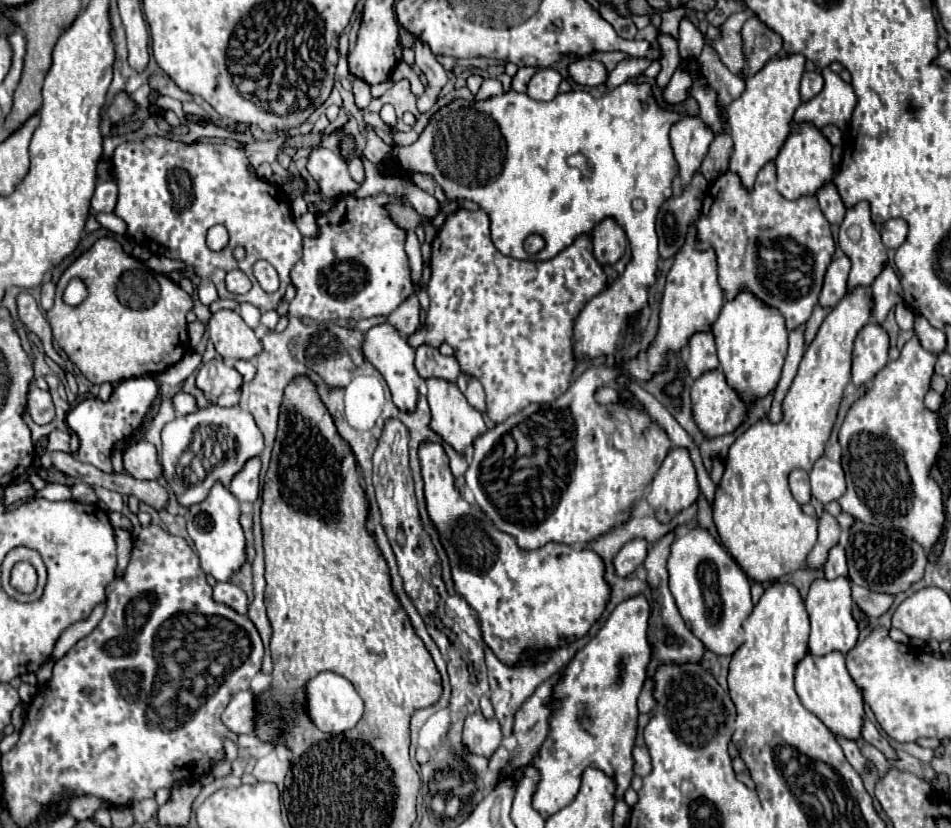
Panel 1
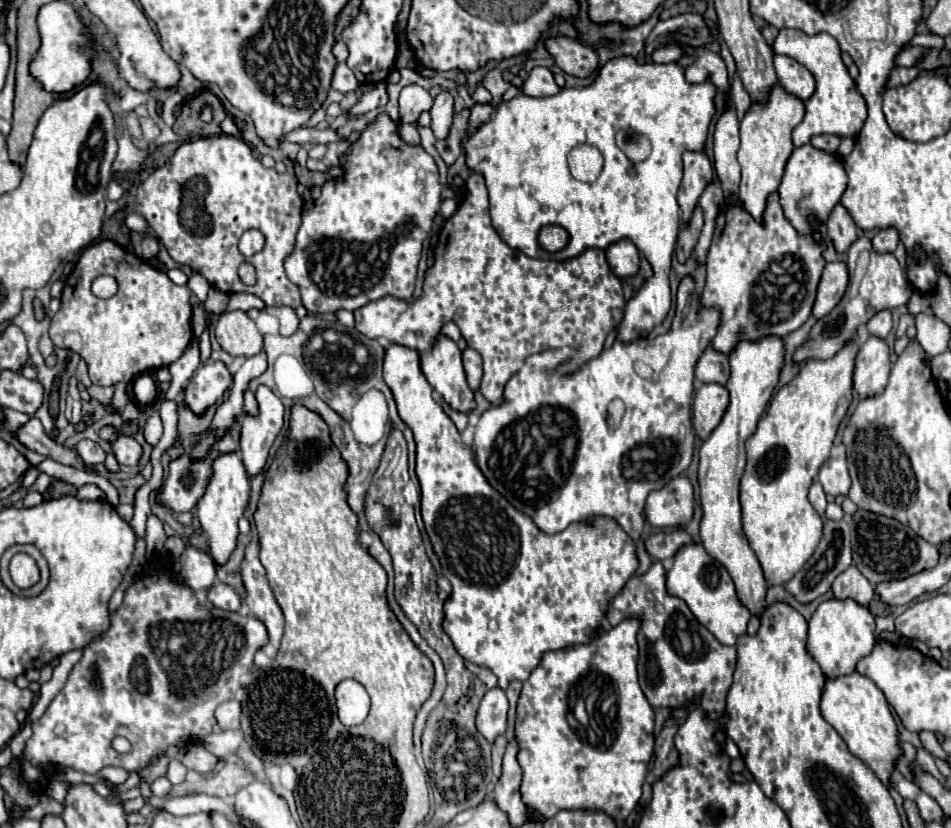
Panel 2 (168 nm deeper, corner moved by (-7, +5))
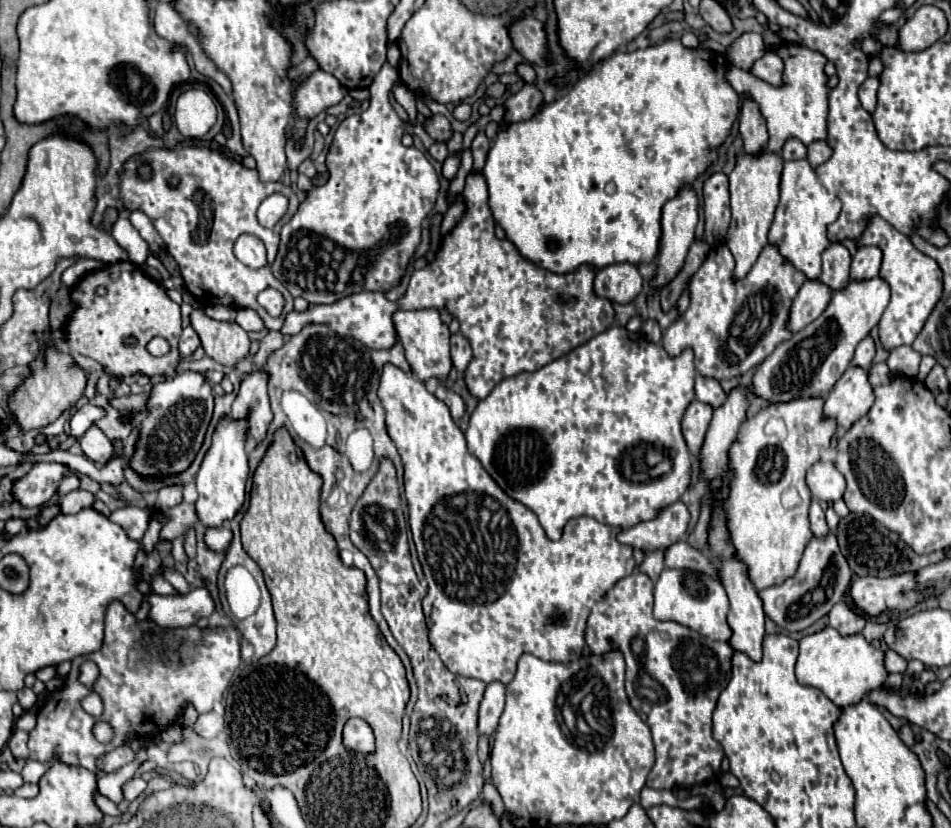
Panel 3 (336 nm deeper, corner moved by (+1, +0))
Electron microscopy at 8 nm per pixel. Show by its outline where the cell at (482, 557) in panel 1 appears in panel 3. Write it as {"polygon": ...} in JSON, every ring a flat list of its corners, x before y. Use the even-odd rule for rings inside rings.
{"polygon":[[386,365,378,397,386,409,388,435,404,463,408,523,428,581,428,595,422,607,428,621,430,645,448,671,484,683,502,681,508,685,516,673,516,661,524,653,538,653,540,659,554,663,580,659,590,609,604,599,616,581,636,571,632,549,616,539,620,529,598,523,592,517,576,517,566,523,562,539,548,539,538,517,508,497,482,463,468,453,466,437,450,417,448,407,428,393,414,373]]}

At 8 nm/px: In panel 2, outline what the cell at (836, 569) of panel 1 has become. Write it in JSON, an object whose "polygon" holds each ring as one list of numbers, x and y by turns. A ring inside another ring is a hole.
{"polygon":[[854,564,836,576,832,590,836,598,854,598,862,606,868,606,874,596,872,584,862,576,862,572]]}

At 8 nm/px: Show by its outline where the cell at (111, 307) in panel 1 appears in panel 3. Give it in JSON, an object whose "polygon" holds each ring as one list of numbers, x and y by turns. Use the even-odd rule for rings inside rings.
{"polygon":[[130,261,106,265,76,285,74,299,78,309,66,327,66,347,70,351,98,361,112,377,126,377,134,373,172,377,176,373,176,365,180,361,178,339,182,333,180,305,170,301,164,293,164,287,146,277,138,265],[98,287,106,287,104,297,96,293],[126,335,136,335,138,345,126,347,120,341],[154,337,164,337,170,343,170,353,162,357,148,355,146,343]]}

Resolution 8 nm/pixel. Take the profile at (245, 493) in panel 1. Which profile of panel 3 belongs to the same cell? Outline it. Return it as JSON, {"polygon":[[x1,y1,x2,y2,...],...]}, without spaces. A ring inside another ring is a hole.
{"polygon":[[256,367,240,383,240,391,232,405,232,417,246,417,250,413,250,433,256,443,266,437,268,423,272,421,270,401,268,401,268,373,264,367]]}

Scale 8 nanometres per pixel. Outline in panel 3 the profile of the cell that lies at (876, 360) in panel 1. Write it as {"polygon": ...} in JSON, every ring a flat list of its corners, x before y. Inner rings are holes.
{"polygon":[[850,367,836,381,834,389,826,397,824,417,834,419,838,427,850,429,858,419,862,419,874,403,874,391,868,381,868,371]]}

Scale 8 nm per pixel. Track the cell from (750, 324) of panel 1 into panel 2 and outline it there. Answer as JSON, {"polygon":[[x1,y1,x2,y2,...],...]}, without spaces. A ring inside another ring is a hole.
{"polygon":[[764,336,760,340,742,338,736,342,732,352,728,354,730,360,730,378,726,388,730,392,730,406,720,422,720,426,710,434,710,438,700,448,700,500,702,500,702,524,700,524,700,540,704,548,714,556,720,564,726,566,730,576,734,578,738,598,750,608,752,614,762,614,766,608,764,594,766,594,766,580,762,576,762,568,758,558,754,556,748,540,742,532,740,522,740,502,738,502,738,484,746,464,744,442,754,432,760,414,764,412,776,384,780,372,784,368,786,346,780,336]]}

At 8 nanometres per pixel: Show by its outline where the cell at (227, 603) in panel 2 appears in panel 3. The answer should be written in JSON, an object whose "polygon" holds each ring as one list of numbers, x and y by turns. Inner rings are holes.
{"polygon":[[142,585,140,589,142,589,142,593,148,597,148,601,150,601,148,619,154,621,160,629,190,627,190,625,196,625,196,621,198,621,200,617,210,617,210,615,214,613,214,601,212,601,212,597,210,597,210,593,208,593,206,589,190,589,190,593,178,595,176,599,156,595,156,593,150,589,150,585]]}

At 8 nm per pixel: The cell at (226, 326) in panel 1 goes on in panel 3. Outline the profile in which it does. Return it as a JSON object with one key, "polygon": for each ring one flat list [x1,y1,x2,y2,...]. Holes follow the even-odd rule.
{"polygon":[[202,307,192,309,190,325,200,337,200,343,206,355,212,357,220,365,234,367,250,351,248,333,240,325,216,321,208,317]]}

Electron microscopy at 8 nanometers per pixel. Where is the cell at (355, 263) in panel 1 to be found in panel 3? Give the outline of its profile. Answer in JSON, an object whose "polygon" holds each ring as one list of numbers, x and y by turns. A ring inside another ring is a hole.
{"polygon":[[384,63,370,85,370,107,360,115,344,119,334,133,326,157,330,171,328,183,308,191,294,217,282,227,280,249,272,273,292,297,304,297,310,305,334,303,360,291,386,291,396,285,420,243,422,221,436,203,440,183,432,163,416,147,402,145,404,121,388,103,390,89,396,83,398,71,390,63]]}

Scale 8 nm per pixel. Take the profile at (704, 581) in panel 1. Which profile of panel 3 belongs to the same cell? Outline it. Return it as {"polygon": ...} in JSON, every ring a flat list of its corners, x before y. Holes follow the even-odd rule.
{"polygon":[[664,569,654,585,654,617,658,621,676,621,714,641,728,641,730,627,726,625,728,597,724,587,704,573,682,569]]}

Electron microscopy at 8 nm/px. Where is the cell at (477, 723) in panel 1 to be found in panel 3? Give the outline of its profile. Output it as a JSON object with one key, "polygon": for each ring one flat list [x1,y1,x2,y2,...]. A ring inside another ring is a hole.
{"polygon":[[498,681,486,685,486,693,480,703,480,721,478,721,480,733,484,735,494,733,498,719,502,715,502,709,504,709,504,693,506,693,506,687]]}

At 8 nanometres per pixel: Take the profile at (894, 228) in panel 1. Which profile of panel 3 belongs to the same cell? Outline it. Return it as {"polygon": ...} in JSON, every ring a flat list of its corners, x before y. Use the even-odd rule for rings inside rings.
{"polygon":[[860,247,856,255,852,257,850,277,852,281,866,281,872,277,878,277,882,263,882,251,876,247]]}

